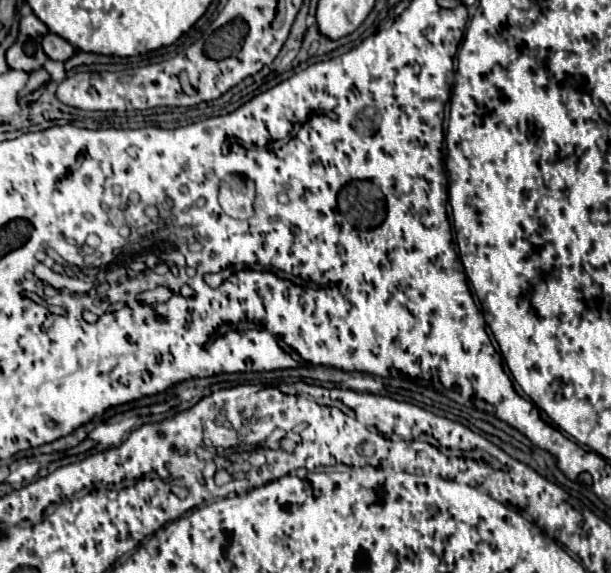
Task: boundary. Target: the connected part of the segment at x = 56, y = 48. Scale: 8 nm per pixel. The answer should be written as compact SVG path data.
M48 33L42 39L42 49L54 61L66 61L66 59L70 59L74 55L74 47L70 43L66 43L66 39L62 39L62 37L54 35L54 33Z

